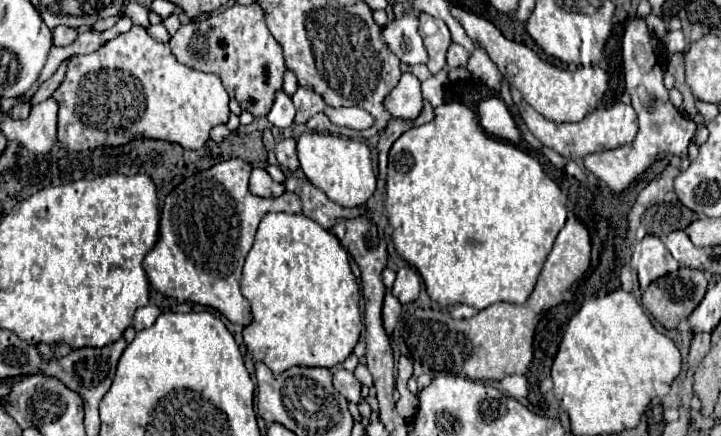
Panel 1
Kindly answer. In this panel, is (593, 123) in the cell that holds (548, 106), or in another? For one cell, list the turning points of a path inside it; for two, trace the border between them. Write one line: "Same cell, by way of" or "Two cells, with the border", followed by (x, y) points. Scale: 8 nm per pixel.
Two cells, with the border (514, 87), (536, 112), (542, 114), (544, 118), (552, 120), (552, 122), (580, 122), (580, 120), (586, 117), (586, 114), (589, 114), (600, 105)

